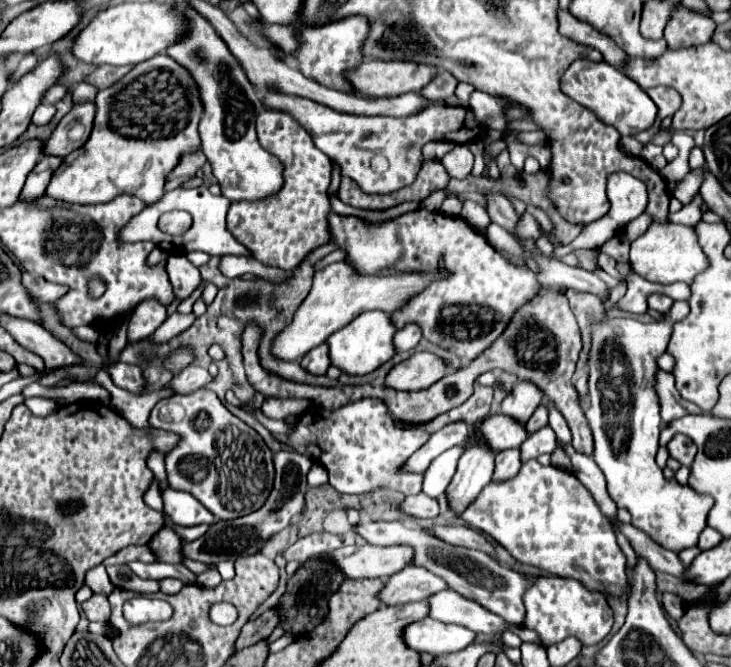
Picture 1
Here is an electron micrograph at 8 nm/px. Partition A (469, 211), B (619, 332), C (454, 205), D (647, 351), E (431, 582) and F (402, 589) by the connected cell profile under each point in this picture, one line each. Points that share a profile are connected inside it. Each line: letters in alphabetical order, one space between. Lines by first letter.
A
B D
C
E F

